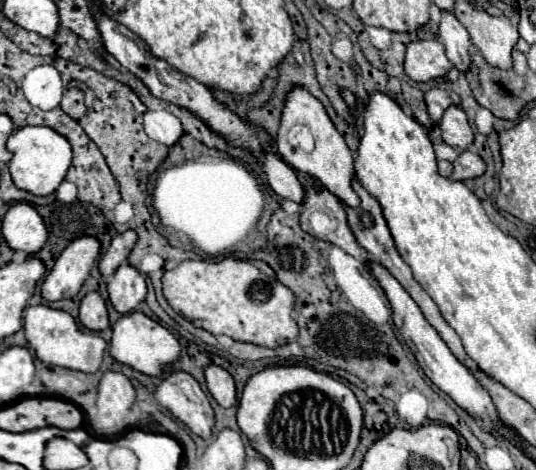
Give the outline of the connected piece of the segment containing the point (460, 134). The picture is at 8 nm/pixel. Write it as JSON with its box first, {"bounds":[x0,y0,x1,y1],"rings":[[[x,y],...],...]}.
{"bounds":[439,106,473,152],"rings":[[[449,106],[439,126],[443,132],[443,140],[457,152],[463,152],[467,146],[473,144],[473,128],[467,114],[459,106]]]}

